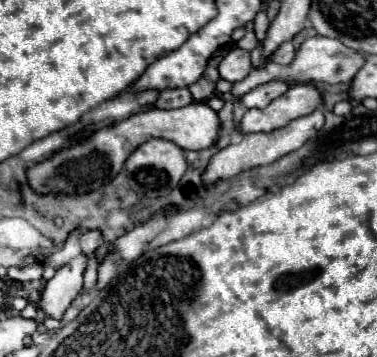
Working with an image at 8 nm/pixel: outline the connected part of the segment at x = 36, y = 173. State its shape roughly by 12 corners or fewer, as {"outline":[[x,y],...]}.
{"outline":[[205,102],[149,108],[27,170],[31,188],[87,194],[149,138],[183,150],[219,140]]}

